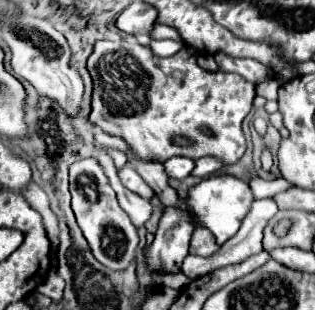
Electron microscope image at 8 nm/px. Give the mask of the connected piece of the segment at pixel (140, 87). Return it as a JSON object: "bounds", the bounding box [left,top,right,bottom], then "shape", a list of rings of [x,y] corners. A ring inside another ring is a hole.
{"bounds":[87,40,255,166],"shape":[[[99,40],[95,42],[93,46],[93,52],[87,60],[87,70],[93,78],[93,94],[91,94],[91,114],[89,114],[89,122],[99,126],[103,132],[111,134],[111,136],[119,136],[127,142],[127,146],[131,146],[131,154],[135,154],[135,158],[143,158],[143,160],[151,160],[151,162],[165,162],[169,160],[171,156],[187,156],[191,160],[197,160],[197,158],[203,158],[203,156],[213,156],[213,158],[219,158],[225,166],[231,166],[235,164],[243,154],[245,154],[245,148],[247,148],[247,142],[245,142],[245,134],[241,130],[241,122],[243,118],[251,112],[251,102],[255,98],[255,92],[253,92],[253,86],[251,82],[243,80],[241,76],[237,74],[221,74],[221,72],[205,72],[203,68],[197,66],[197,52],[195,50],[189,50],[189,46],[185,46],[181,52],[177,52],[175,56],[171,58],[159,58],[155,56],[147,46],[141,46],[137,42],[125,42],[125,40],[117,40],[117,42],[111,42],[111,40]],[[201,126],[209,126],[213,130],[213,136],[207,138],[199,132]],[[175,138],[185,138],[189,140],[191,144],[189,146],[177,146],[173,140]]]}

